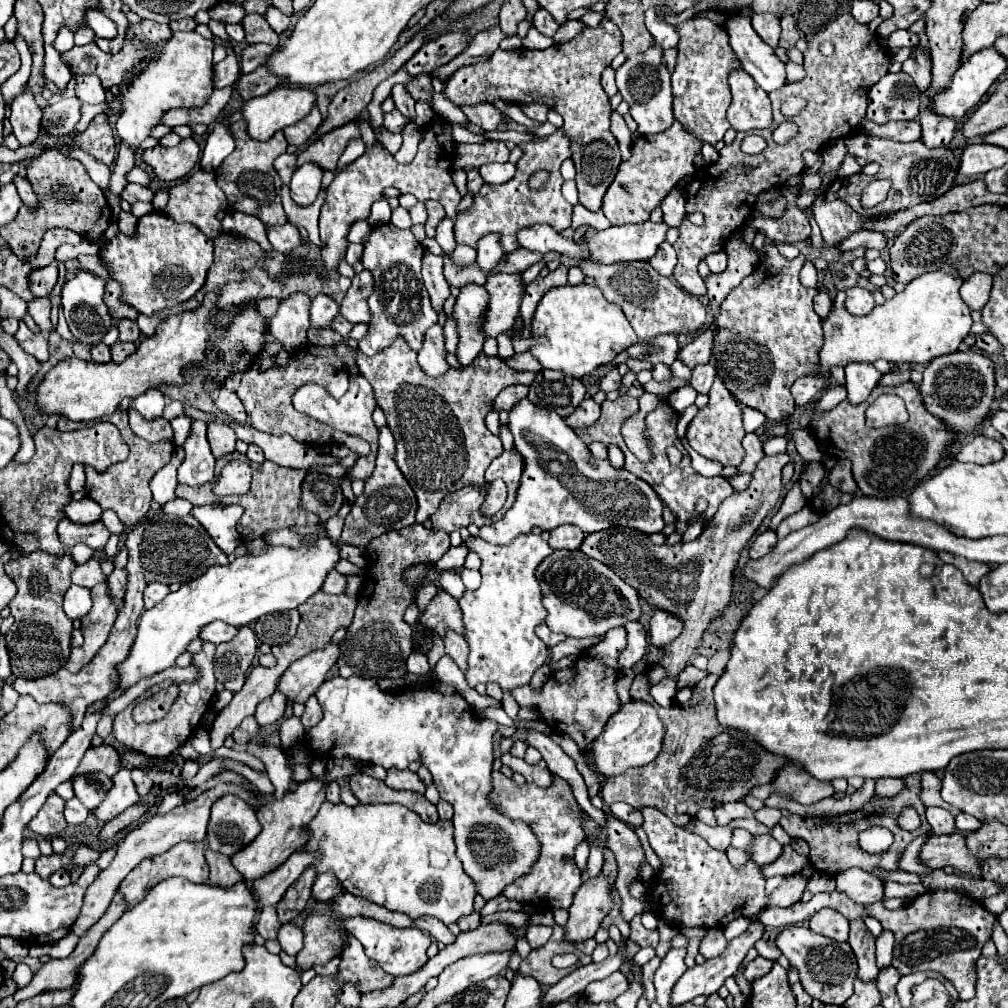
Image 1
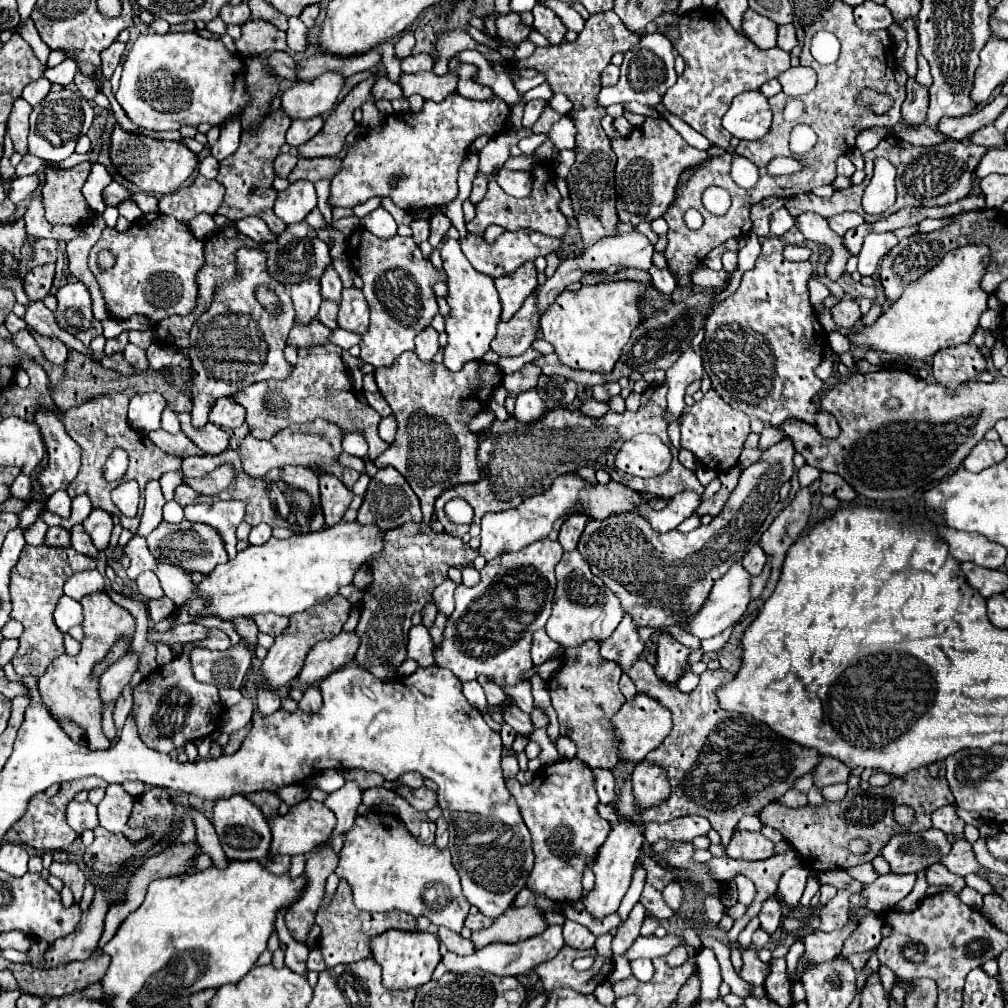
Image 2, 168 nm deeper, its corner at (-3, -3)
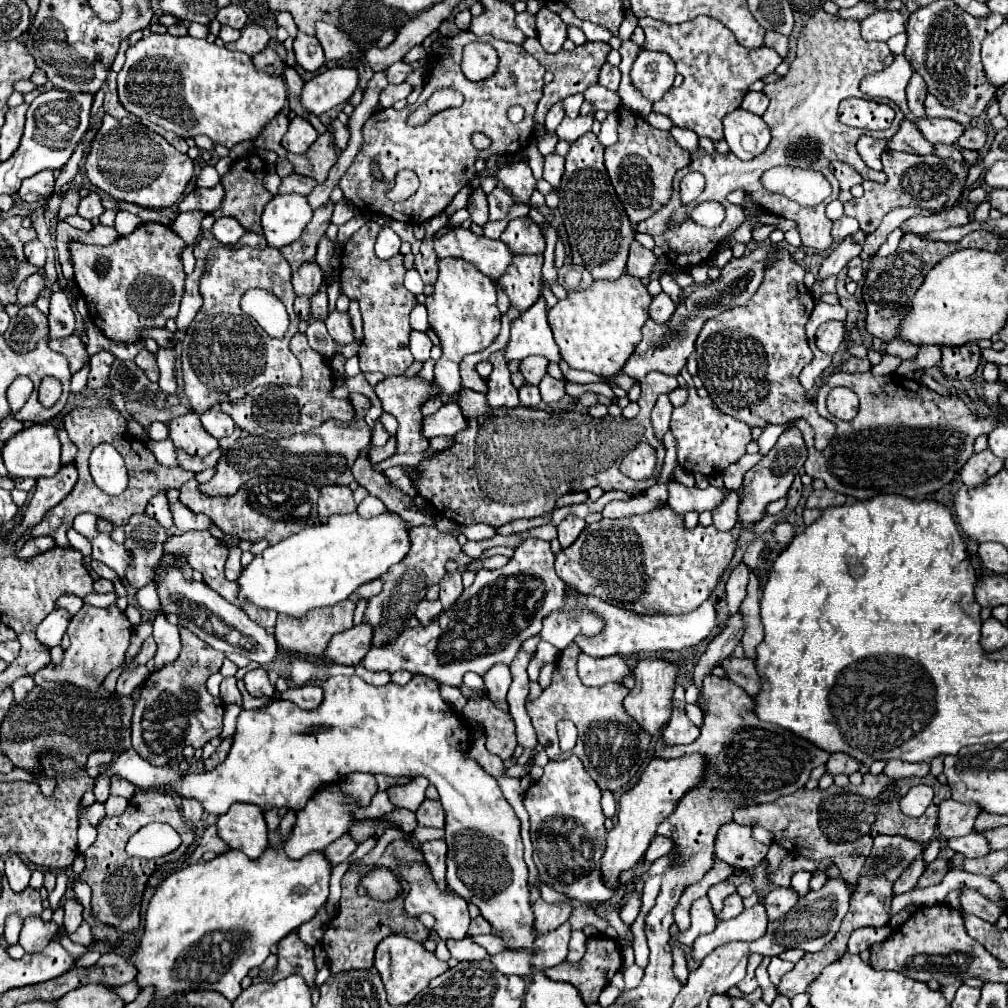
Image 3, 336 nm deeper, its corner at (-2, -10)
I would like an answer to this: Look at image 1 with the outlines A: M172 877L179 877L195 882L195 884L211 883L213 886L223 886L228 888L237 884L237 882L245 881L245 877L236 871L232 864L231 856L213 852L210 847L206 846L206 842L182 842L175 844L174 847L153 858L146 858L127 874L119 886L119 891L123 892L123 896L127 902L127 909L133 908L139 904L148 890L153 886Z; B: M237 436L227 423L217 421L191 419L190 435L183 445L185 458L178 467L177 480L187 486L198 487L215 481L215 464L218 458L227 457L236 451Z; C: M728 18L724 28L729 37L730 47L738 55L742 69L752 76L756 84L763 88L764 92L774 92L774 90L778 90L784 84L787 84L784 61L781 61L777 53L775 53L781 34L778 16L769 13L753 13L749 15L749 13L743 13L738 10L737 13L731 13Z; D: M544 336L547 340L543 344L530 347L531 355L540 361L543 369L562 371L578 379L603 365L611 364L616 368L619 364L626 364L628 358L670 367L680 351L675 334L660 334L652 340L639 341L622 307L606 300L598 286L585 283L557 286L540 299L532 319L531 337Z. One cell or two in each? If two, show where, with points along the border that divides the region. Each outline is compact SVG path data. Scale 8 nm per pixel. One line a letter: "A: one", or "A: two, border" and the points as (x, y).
A: two, border (206, 846), (203, 855), (208, 867), (208, 881)
B: two, border (207, 422), (207, 443), (209, 450), (217, 458)
C: two, border (751, 15), (751, 27), (774, 49)
D: two, border (638, 341), (620, 351), (610, 361), (611, 363)

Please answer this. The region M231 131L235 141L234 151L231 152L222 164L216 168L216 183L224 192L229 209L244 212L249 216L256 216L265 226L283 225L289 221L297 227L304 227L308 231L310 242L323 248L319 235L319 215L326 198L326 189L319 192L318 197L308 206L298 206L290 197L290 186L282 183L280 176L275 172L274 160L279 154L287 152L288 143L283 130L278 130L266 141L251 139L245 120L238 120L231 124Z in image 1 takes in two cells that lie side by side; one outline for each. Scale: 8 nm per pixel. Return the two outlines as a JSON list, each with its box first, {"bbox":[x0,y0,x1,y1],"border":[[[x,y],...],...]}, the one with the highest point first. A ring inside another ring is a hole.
[{"bbox":[215,119,289,226],"border":[[[242,119],[231,124],[231,131],[235,141],[234,151],[215,171],[216,183],[224,192],[229,209],[256,216],[265,226],[283,225],[287,221],[280,197],[283,183],[273,165],[279,154],[287,152],[289,144],[283,130],[278,130],[266,141],[254,140],[249,136],[247,123]]]},{"bbox":[280,184,326,249],"border":[[[289,184],[282,185],[280,197],[287,221],[293,223],[294,226],[306,228],[310,242],[318,246],[319,249],[323,248],[323,242],[319,235],[319,215],[326,198],[326,189],[319,192],[313,204],[305,207],[298,206],[292,201]]]}]

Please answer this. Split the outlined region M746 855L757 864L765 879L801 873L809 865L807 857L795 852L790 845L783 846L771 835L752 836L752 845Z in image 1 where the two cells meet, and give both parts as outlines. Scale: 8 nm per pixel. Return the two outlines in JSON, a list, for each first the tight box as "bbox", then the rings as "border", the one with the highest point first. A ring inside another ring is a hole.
[{"bbox":[746,835,783,867],"border":[[[771,835],[752,836],[752,845],[746,851],[748,860],[754,861],[757,867],[771,864],[782,853],[783,845]]]},{"bbox":[759,845,809,879],"border":[[[787,845],[783,846],[782,853],[777,856],[777,859],[774,860],[771,864],[766,864],[766,866],[759,867],[760,874],[765,879],[771,878],[774,876],[781,875],[791,875],[801,873],[802,870],[809,865],[809,860],[807,857],[804,857],[802,854],[798,854],[792,848],[792,846]]]}]

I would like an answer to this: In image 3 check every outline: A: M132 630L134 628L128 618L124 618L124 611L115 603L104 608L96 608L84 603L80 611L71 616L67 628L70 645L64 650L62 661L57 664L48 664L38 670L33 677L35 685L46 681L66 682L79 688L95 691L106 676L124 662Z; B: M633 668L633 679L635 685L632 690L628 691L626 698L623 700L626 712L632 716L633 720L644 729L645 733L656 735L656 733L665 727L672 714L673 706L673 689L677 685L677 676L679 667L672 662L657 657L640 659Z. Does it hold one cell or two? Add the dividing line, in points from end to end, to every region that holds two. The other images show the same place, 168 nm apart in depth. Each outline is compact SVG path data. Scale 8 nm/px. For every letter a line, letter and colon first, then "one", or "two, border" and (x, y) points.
A: one
B: one

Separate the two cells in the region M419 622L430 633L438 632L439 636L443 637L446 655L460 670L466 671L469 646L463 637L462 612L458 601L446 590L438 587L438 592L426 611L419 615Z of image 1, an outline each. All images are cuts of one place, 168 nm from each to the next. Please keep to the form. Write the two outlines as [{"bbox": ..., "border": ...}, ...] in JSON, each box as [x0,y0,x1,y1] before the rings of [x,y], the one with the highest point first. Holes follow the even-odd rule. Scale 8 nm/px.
[{"bbox":[419,587,463,637],"border":[[[438,587],[426,611],[419,615],[419,622],[430,633],[438,632],[441,637],[444,637],[447,629],[463,635],[462,612],[458,601],[441,587]]]},{"bbox":[443,629,469,671],"border":[[[447,629],[443,641],[446,655],[460,667],[460,670],[466,671],[469,646],[463,635]]]}]

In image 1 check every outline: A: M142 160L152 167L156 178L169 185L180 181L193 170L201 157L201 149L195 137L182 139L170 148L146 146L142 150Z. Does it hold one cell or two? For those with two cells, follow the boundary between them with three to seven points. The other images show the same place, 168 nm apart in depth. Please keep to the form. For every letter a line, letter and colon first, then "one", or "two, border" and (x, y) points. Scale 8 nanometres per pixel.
A: one

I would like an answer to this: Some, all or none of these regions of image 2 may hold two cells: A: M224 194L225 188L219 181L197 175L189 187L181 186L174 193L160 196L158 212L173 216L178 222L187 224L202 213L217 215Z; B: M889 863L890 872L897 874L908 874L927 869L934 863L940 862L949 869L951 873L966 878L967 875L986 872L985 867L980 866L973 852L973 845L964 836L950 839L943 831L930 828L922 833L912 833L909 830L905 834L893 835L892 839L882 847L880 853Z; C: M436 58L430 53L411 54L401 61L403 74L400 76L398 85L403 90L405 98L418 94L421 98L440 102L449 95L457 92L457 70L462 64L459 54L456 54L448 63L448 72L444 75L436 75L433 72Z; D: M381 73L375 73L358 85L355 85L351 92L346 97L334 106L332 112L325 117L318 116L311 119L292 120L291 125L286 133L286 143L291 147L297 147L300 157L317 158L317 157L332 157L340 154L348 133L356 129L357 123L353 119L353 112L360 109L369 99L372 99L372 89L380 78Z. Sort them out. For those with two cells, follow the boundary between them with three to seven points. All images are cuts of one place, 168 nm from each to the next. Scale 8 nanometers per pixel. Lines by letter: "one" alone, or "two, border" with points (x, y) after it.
A: one
B: two, border (952, 839), (949, 852), (940, 862)
C: two, border (432, 70), (419, 70), (403, 74)
D: two, border (325, 117), (322, 127), (313, 137), (298, 148)

